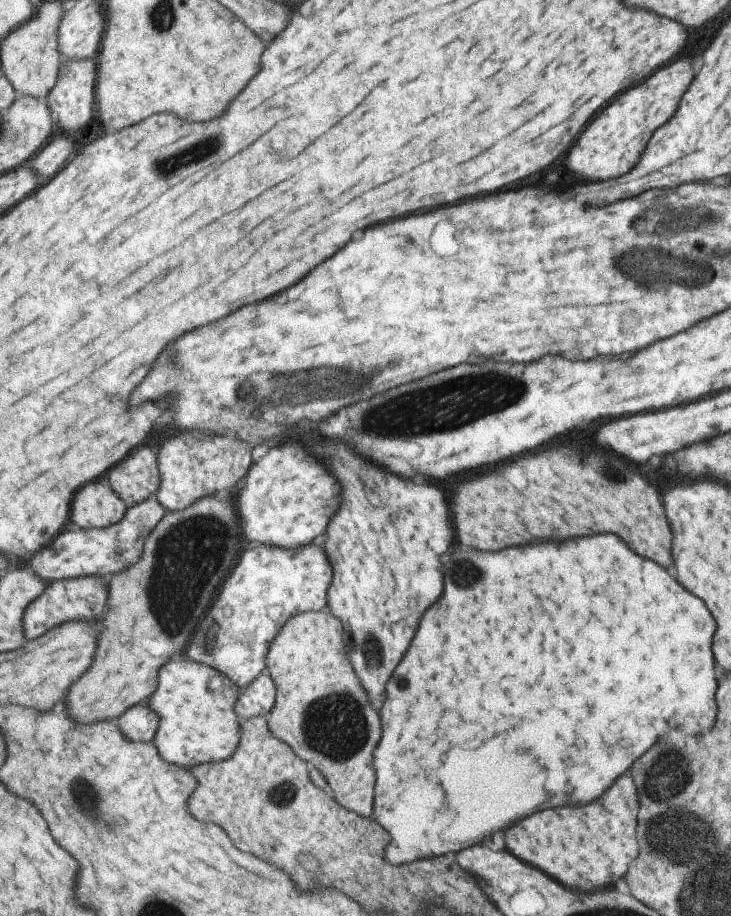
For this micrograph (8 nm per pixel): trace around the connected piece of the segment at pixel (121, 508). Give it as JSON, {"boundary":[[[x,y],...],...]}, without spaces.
{"boundary":[[[93,482],[73,500],[73,522],[81,530],[105,530],[127,516],[127,502],[107,482]]]}

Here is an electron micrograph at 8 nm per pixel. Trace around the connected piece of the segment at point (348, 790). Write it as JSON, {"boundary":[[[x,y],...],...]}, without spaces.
{"boundary":[[[327,606],[321,612],[305,612],[303,616],[295,616],[287,622],[267,656],[267,672],[277,684],[277,704],[269,714],[269,726],[273,736],[291,744],[295,752],[311,764],[311,768],[317,768],[325,776],[331,794],[345,808],[365,818],[373,818],[377,802],[373,752],[381,738],[381,718],[359,680],[345,640],[345,624]]]}

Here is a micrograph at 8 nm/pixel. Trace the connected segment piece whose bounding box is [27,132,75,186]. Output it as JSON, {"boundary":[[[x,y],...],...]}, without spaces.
{"boundary":[[[55,134],[51,144],[47,144],[33,160],[27,164],[27,168],[33,168],[39,174],[39,186],[47,184],[75,154],[75,142],[71,136]]]}

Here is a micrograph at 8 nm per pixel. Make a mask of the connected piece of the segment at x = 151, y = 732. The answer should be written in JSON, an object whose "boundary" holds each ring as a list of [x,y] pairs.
{"boundary":[[[141,704],[131,708],[129,712],[125,712],[119,720],[117,720],[121,732],[135,744],[151,744],[157,736],[159,730],[159,714],[151,712],[149,704]]]}

